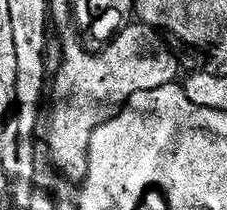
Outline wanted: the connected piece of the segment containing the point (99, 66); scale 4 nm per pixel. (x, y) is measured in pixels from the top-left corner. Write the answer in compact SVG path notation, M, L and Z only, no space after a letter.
M129 22L98 52L88 52L77 38L73 30L61 36L61 69L51 80L53 109L47 112L49 156L69 182L84 181L93 131L116 116L136 92L174 83L179 69L179 56L169 49L170 41L149 24Z

